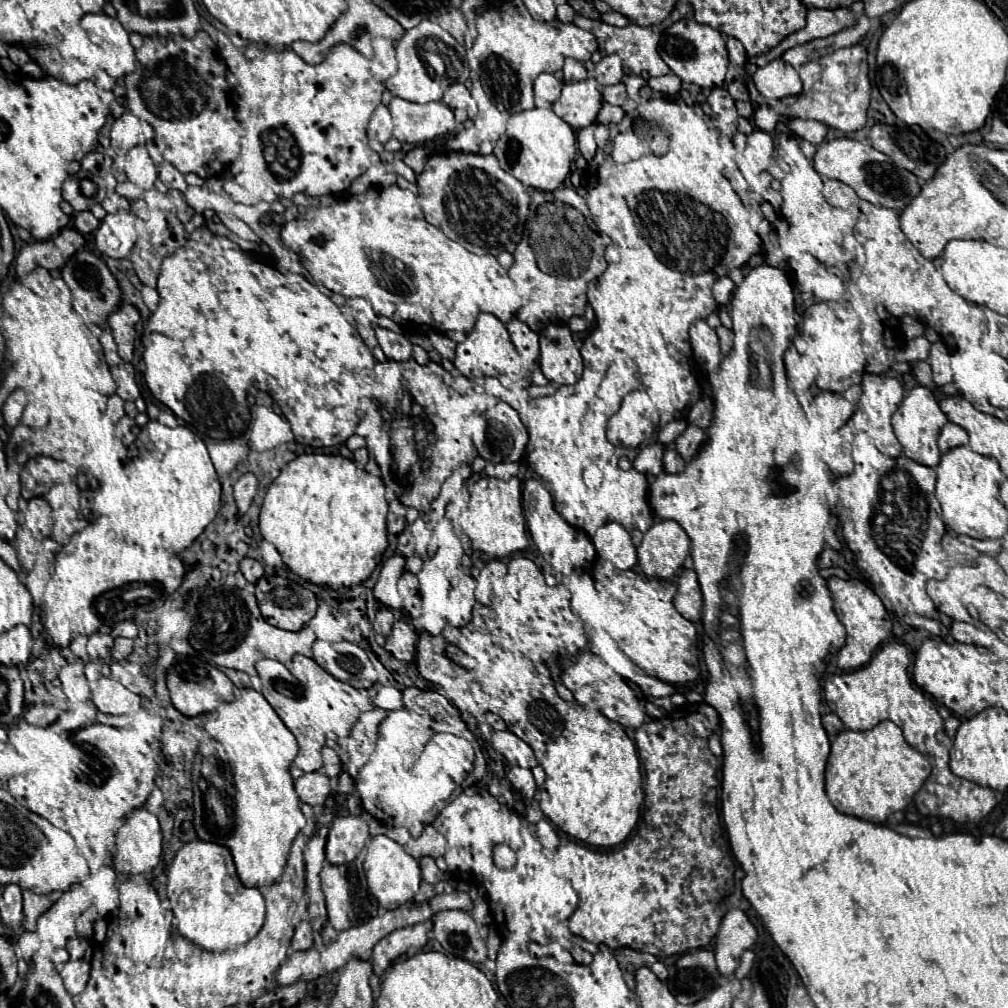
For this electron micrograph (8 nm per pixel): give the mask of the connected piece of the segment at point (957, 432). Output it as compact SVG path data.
M948 423L946 425L946 445L950 447L950 449L954 449L954 447L962 447L962 445L966 445L968 443L968 433L962 429L962 427L958 427L958 425L954 425L954 423Z

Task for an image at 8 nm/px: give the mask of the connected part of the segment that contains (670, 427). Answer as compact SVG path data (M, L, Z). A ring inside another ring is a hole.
M670 421L668 425L664 425L664 427L660 429L658 441L660 441L662 445L670 445L670 443L676 441L676 437L678 437L686 427L688 427L686 421Z

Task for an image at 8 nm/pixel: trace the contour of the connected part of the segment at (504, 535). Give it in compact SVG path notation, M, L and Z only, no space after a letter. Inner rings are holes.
M480 477L478 481L478 505L472 511L472 523L476 535L466 535L474 551L484 551L494 559L520 555L528 549L528 531L522 507L522 485L516 477L500 481L494 477Z

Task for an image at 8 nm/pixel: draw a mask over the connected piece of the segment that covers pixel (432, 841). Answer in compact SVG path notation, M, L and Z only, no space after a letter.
M428 825L428 827L424 827L424 833L418 839L412 839L410 843L406 843L406 851L414 859L420 859L420 857L438 859L438 857L446 855L448 843L446 843L442 833L438 833L434 827Z

